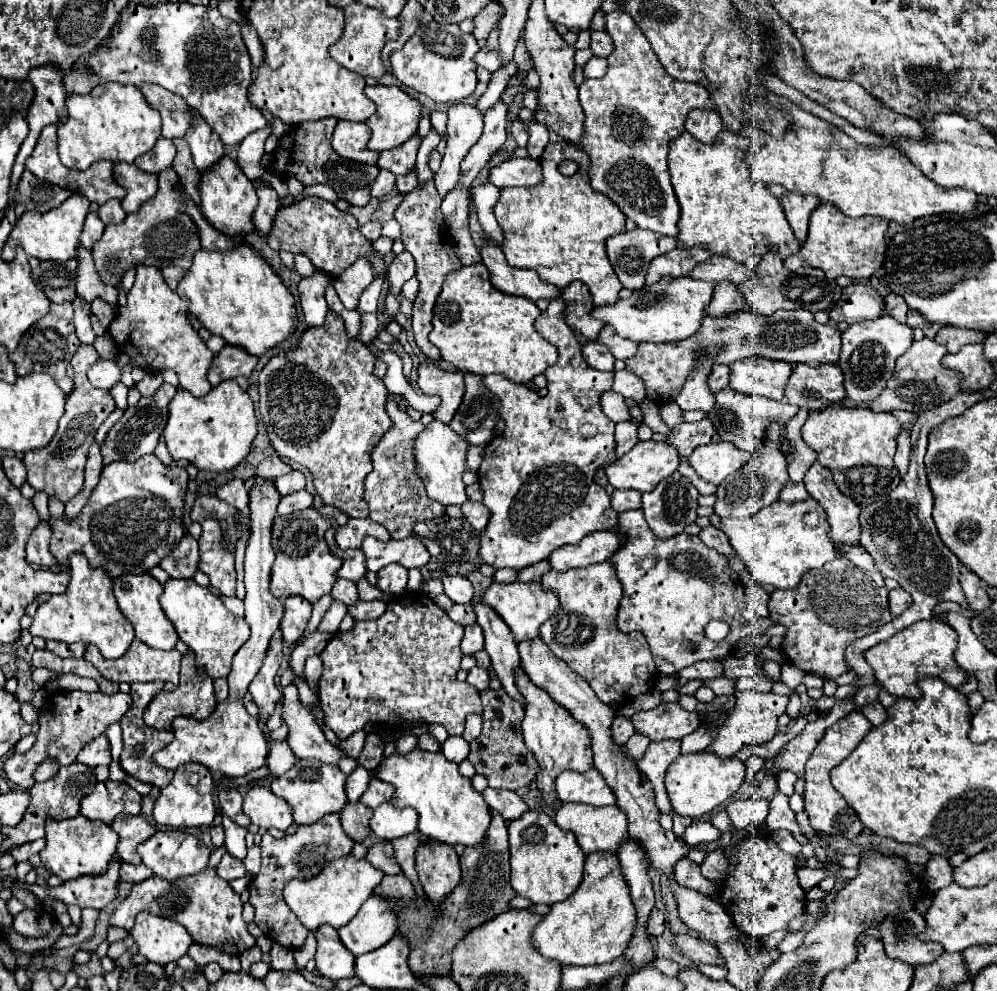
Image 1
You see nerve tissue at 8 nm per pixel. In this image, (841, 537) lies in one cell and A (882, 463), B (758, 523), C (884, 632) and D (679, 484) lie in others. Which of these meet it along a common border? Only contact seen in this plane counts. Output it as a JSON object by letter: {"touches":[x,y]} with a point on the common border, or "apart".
{"A":{"touches":[837,485]},"B":{"touches":[827,524]},"C":{"touches":[860,527]},"D":"apart"}

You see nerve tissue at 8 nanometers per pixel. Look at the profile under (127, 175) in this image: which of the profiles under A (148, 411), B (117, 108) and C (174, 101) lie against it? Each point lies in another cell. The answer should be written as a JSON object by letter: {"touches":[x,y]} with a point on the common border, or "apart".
{"A":"apart","B":{"touches":[124,162]},"C":"apart"}

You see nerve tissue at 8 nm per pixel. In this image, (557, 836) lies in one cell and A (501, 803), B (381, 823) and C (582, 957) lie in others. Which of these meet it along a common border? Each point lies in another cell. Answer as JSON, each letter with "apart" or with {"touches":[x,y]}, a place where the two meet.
{"A":{"touches":[521,815]},"B":"apart","C":{"touches":[576,888]}}

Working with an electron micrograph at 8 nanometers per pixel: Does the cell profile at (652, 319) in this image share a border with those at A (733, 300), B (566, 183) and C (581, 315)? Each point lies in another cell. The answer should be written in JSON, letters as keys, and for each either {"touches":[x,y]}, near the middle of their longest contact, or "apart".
{"A":{"touches":[710,300]},"B":{"touches":[607,303]},"C":{"touches":[593,317]}}

